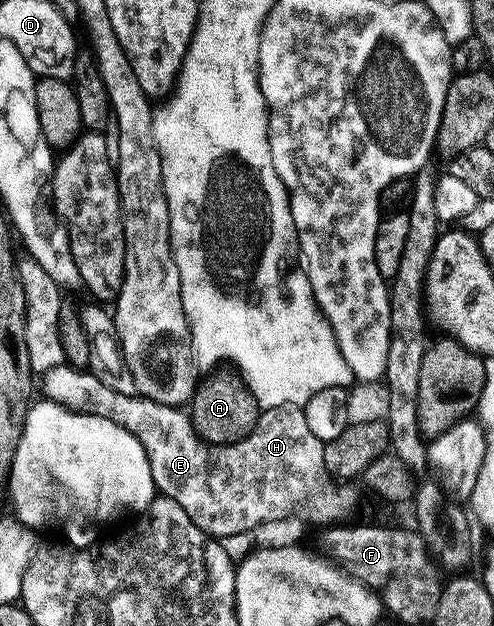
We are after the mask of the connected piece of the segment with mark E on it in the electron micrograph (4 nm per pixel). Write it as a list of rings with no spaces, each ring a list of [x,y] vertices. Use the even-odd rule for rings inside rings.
[[[70,365],[55,366],[43,371],[44,394],[49,402],[65,406],[79,414],[102,416],[102,420],[114,420],[126,432],[130,432],[142,444],[146,452],[146,460],[150,460],[150,472],[157,491],[163,497],[182,504],[186,516],[202,516],[195,518],[194,524],[202,528],[208,535],[225,540],[231,534],[244,534],[263,522],[279,523],[280,519],[280,482],[266,482],[266,480],[238,480],[238,492],[232,490],[232,506],[212,506],[214,498],[208,498],[208,490],[202,476],[208,476],[202,466],[202,452],[196,430],[192,426],[191,417],[183,409],[173,406],[162,406],[149,398],[142,398],[139,394],[123,394],[114,392],[114,388],[106,388],[98,376],[88,373],[87,370],[76,370]],[[240,500],[240,502],[238,502]],[[236,502],[236,504],[234,504]],[[208,516],[216,518],[208,518]]]

